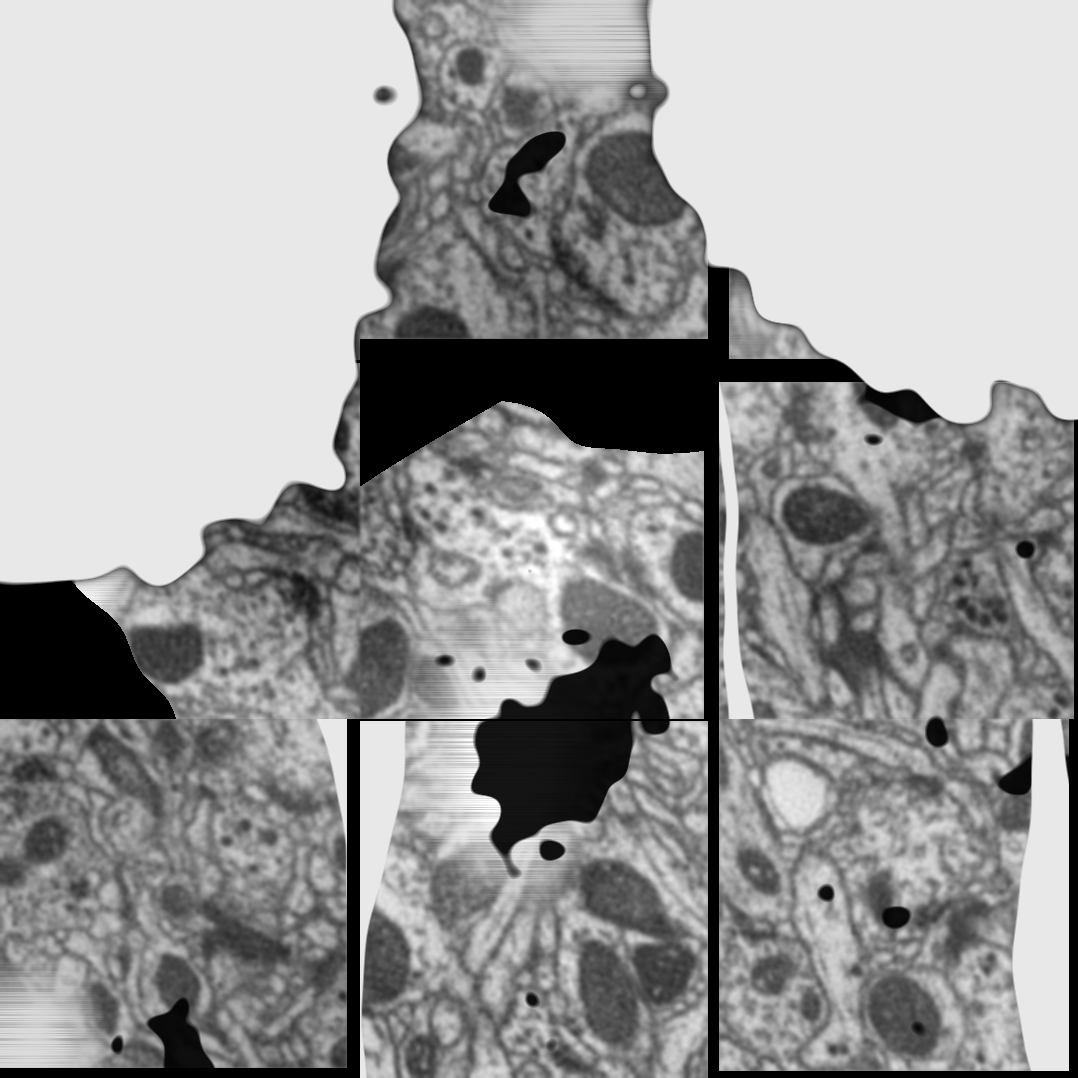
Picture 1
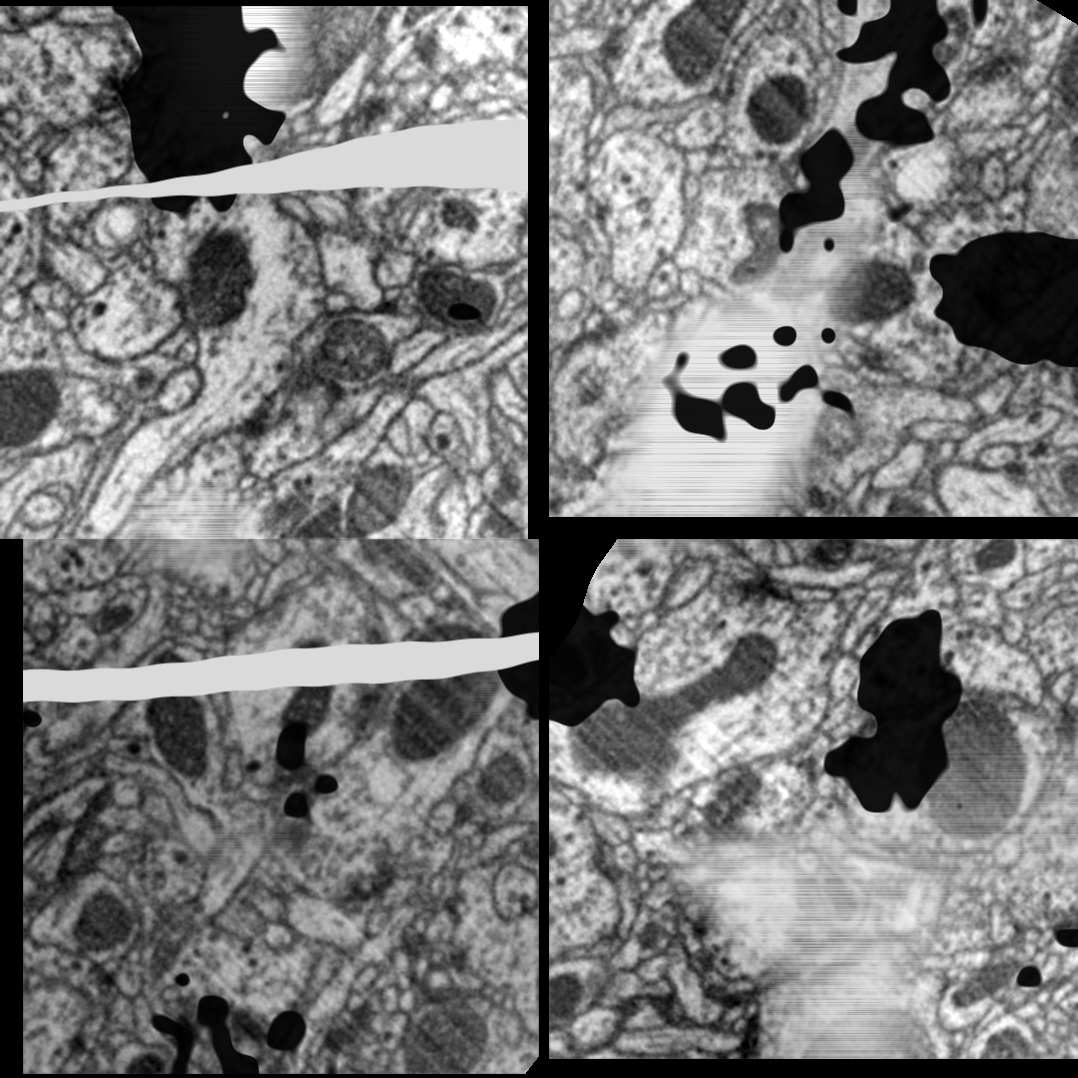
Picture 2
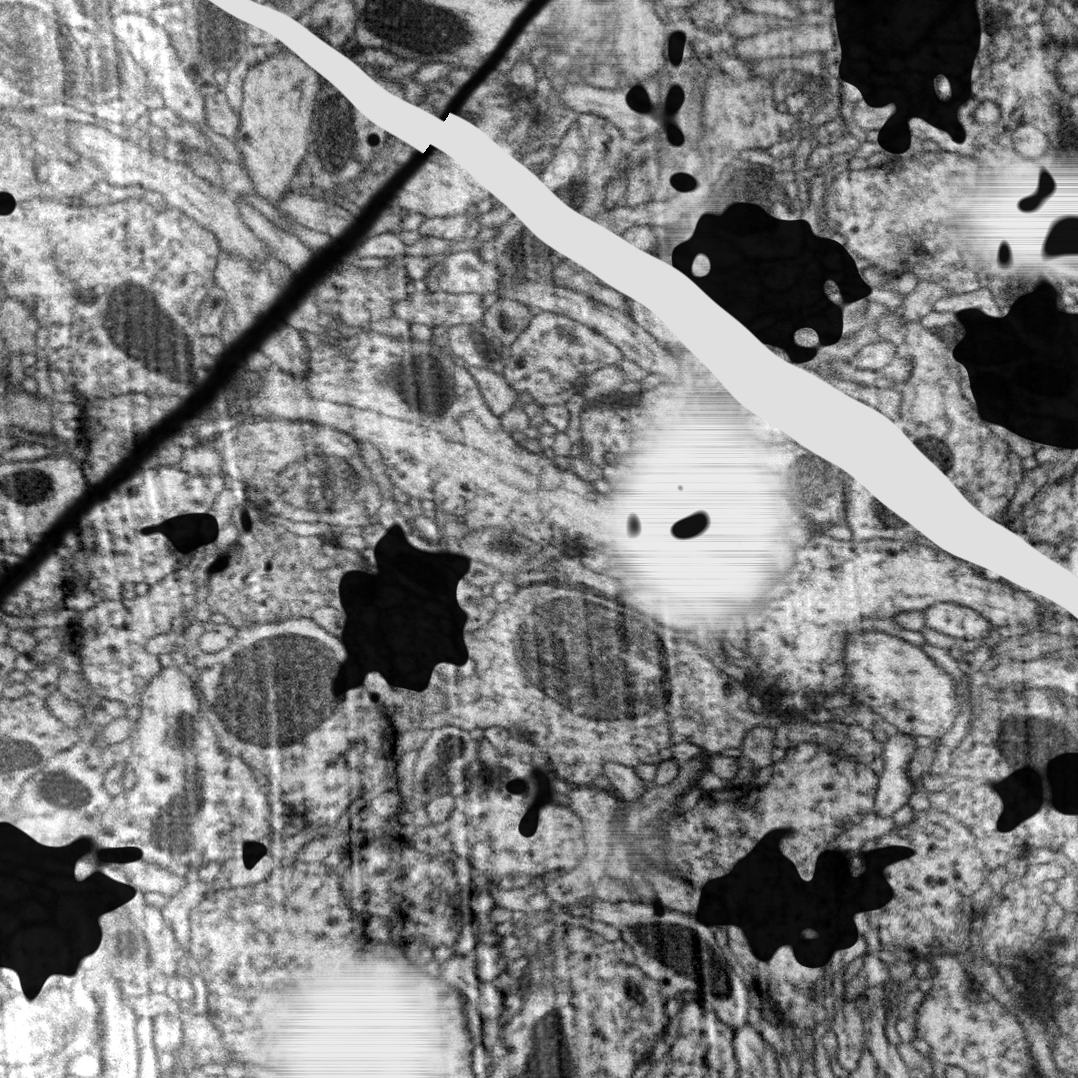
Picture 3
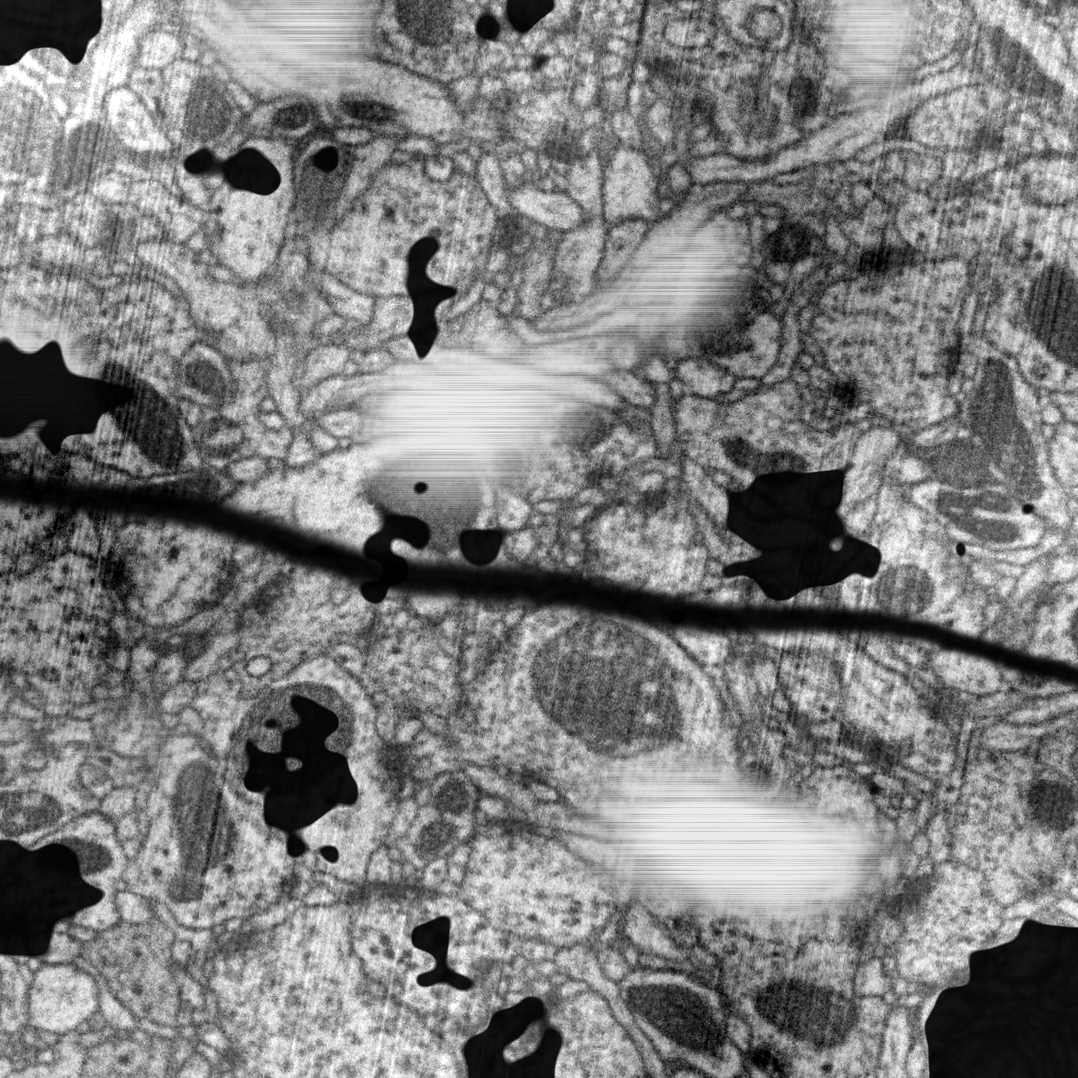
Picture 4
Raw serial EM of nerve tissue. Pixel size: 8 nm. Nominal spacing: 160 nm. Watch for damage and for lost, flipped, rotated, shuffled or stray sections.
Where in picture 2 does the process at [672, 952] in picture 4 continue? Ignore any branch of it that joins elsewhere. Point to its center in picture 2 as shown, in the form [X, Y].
[596, 1026]

